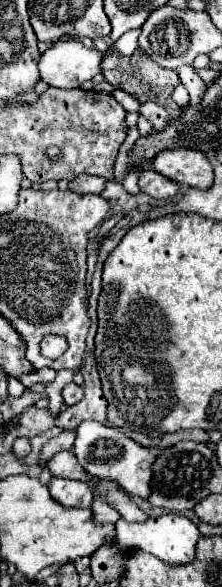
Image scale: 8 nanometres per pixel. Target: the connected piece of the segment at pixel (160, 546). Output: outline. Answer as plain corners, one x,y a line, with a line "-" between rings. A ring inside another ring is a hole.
164,514
158,518
148,518
144,522
126,522
120,518
116,522
116,536
118,536
116,546
122,550
140,548
160,558
166,566
182,566
182,564
194,562
200,532
198,532
198,526
190,518
184,518
178,514

